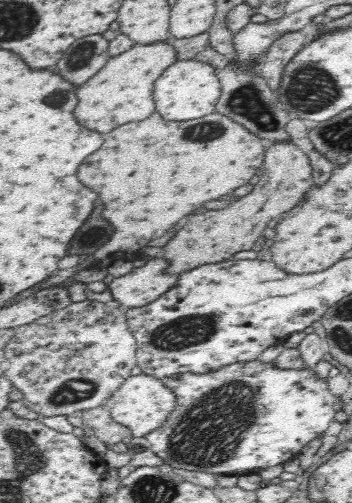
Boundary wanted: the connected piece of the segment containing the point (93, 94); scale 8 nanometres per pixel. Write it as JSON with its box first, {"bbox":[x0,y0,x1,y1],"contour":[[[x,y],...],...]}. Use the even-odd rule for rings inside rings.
{"bbox":[73,40,176,132],"contour":[[[164,40],[151,44],[133,44],[127,52],[110,57],[95,76],[77,89],[79,102],[73,110],[75,120],[85,128],[99,132],[111,132],[121,124],[145,120],[155,110],[152,95],[154,82],[175,61],[176,50]]]}

